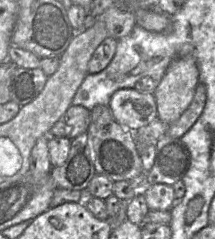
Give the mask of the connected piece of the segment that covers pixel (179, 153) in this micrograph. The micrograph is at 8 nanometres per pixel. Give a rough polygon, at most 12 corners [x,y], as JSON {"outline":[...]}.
{"outline":[[166,133],[156,144],[145,187],[182,180],[190,155]]}

